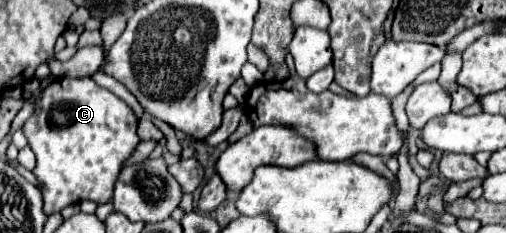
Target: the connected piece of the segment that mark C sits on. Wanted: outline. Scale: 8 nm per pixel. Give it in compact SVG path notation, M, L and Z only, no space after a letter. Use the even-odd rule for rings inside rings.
M90 76L84 78L56 78L40 96L36 104L34 116L24 124L24 134L28 138L30 148L36 154L36 168L32 170L38 178L38 188L44 198L44 212L54 214L64 206L92 200L104 204L112 198L114 182L124 166L124 162L134 154L140 144L136 134L138 116L136 112L118 96L100 88Z

